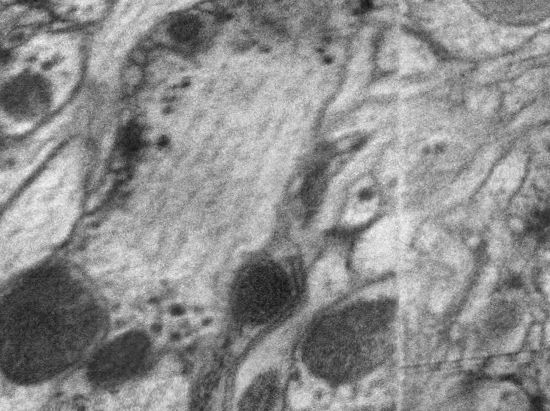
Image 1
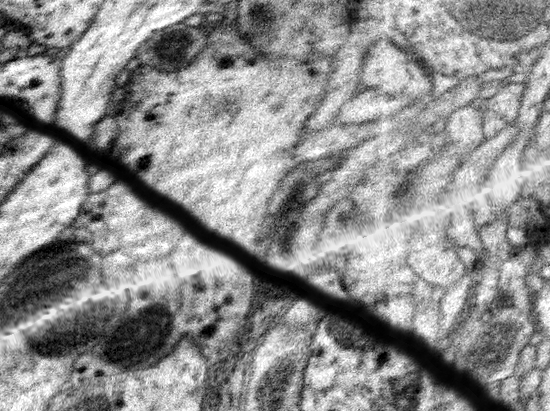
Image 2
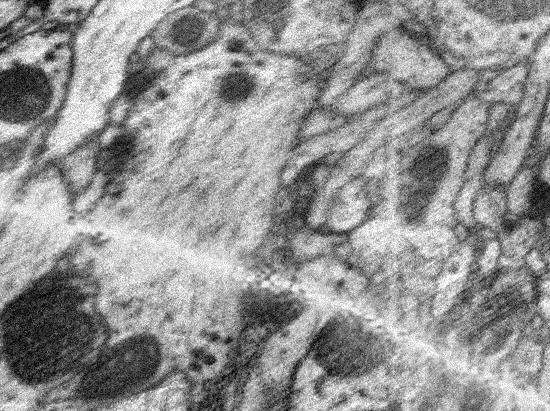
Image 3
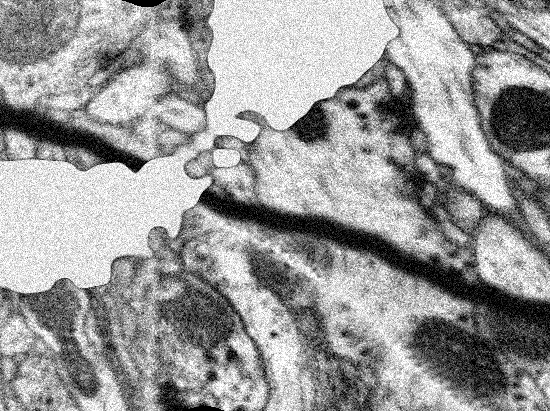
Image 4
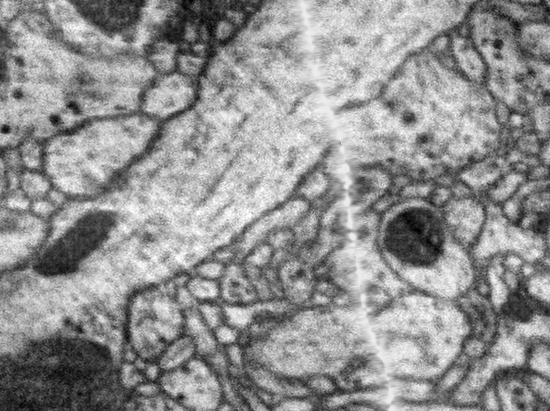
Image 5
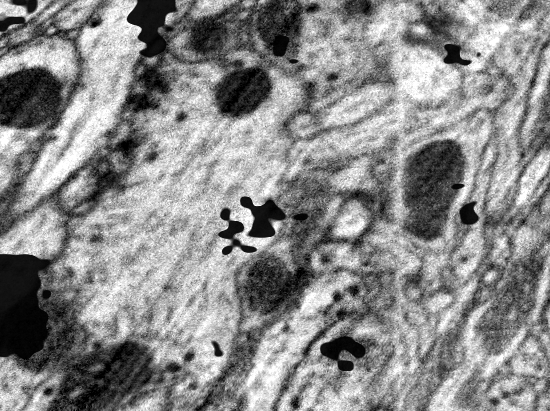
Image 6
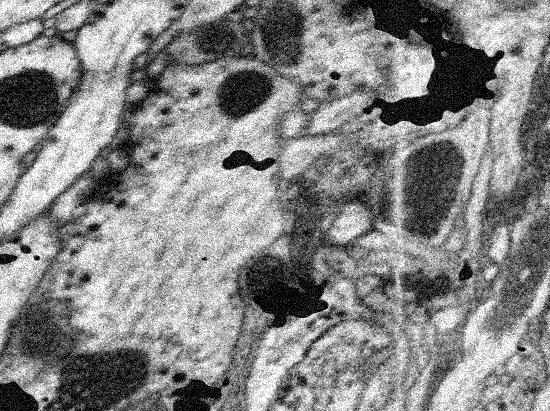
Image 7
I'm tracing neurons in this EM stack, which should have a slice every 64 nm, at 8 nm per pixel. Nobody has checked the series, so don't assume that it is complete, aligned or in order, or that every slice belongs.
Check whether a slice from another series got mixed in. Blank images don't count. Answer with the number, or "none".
5

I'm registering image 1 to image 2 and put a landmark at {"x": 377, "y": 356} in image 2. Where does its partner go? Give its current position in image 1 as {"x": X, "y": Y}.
{"x": 351, "y": 386}

